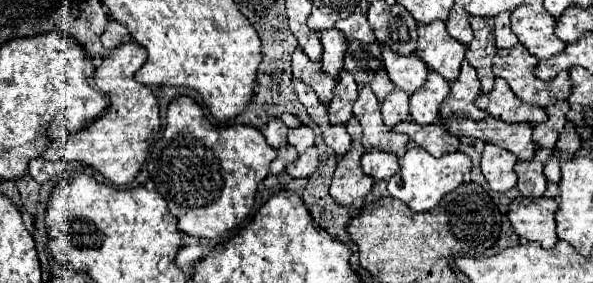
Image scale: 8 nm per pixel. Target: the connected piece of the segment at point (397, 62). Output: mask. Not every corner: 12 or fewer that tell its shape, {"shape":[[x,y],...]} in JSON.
{"shape":[[381,54],[391,82],[405,94],[417,92],[429,68],[415,54]]}

